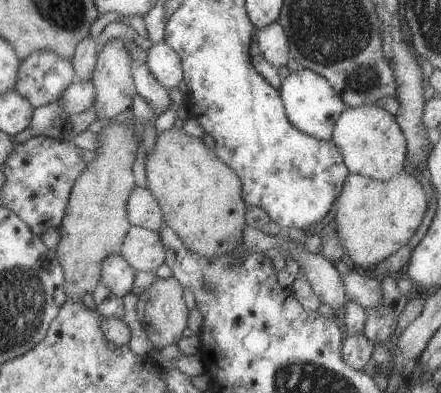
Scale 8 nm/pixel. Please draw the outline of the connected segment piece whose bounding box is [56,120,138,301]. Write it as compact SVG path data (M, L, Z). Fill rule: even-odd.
M135 120L113 123L99 134L98 157L88 163L71 190L58 228L61 238L56 251L65 274L65 293L72 300L82 301L86 294L96 290L101 281L104 259L121 254L124 239L132 225L127 217L127 202L135 187L132 175L138 146L133 135L135 124Z

